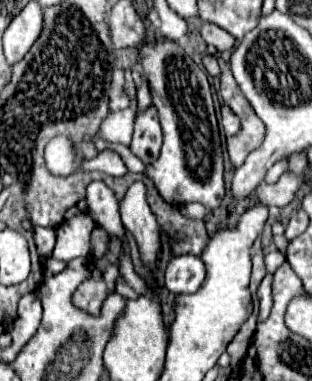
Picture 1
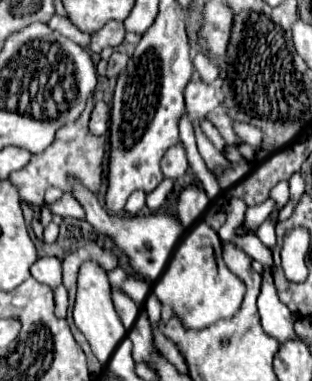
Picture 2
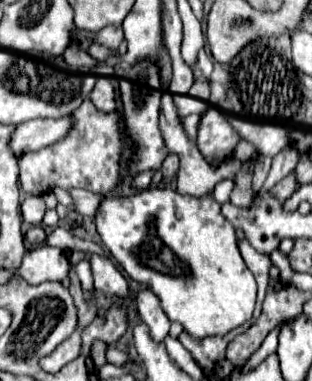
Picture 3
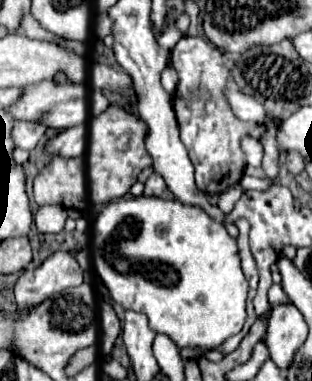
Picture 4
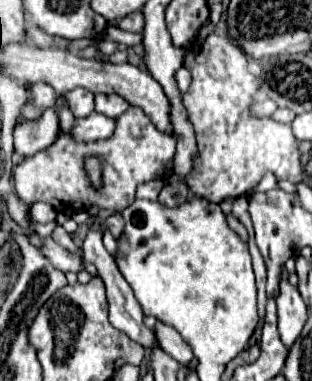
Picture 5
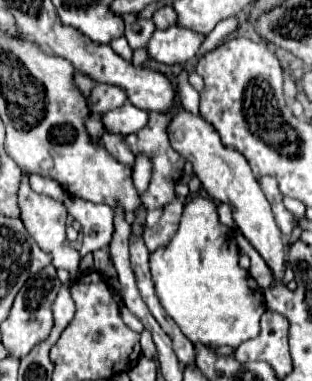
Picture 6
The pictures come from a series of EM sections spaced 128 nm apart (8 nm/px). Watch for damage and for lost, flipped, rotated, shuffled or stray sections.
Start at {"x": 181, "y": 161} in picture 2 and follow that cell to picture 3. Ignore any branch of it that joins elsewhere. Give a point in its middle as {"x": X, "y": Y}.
{"x": 171, "y": 165}

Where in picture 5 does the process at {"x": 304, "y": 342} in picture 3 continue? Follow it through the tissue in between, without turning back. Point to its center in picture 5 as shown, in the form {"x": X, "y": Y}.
{"x": 292, "y": 310}

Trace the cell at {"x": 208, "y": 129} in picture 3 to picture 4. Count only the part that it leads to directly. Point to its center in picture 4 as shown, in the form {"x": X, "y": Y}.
{"x": 210, "y": 132}

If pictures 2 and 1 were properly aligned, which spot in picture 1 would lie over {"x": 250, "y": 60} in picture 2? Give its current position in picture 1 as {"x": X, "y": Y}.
{"x": 69, "y": 53}

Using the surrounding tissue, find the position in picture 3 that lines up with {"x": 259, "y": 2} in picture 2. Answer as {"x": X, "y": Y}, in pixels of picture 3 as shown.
{"x": 250, "y": 5}

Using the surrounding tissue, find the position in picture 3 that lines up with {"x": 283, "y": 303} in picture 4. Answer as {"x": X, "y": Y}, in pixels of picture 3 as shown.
{"x": 292, "y": 298}

